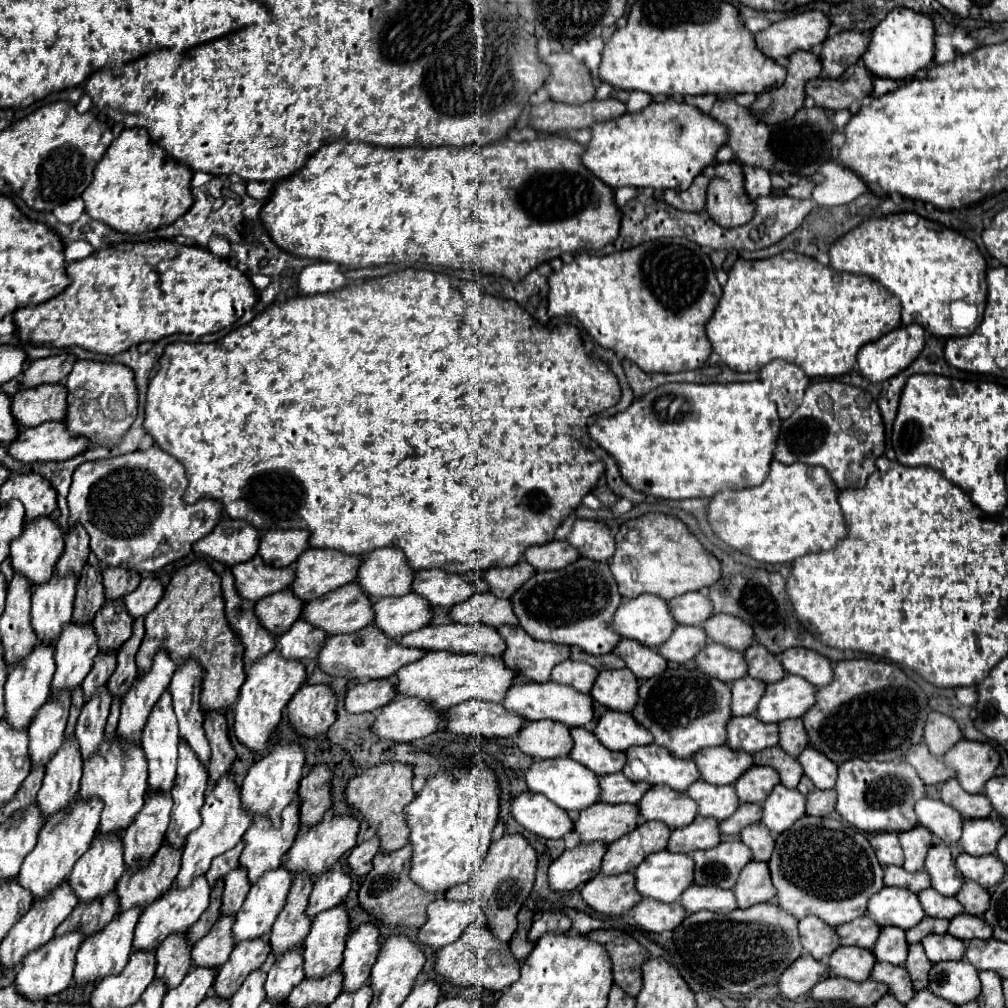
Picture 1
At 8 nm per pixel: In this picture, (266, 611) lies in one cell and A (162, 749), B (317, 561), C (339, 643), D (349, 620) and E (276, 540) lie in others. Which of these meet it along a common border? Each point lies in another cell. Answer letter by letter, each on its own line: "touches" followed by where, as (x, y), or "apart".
A: apart
B: touches (297, 595)
C: apart
D: touches (301, 610)
E: apart

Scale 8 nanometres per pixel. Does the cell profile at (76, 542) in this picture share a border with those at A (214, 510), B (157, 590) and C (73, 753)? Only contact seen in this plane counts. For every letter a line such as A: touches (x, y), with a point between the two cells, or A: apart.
A: touches (85, 531)
B: apart
C: apart

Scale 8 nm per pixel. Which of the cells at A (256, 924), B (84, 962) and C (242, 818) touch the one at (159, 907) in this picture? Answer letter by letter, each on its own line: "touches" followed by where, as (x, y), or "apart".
A: apart
B: touches (135, 928)
C: touches (190, 883)

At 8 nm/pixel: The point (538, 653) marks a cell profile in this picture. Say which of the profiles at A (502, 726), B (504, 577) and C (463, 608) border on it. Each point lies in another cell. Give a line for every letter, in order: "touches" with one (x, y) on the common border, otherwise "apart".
A: apart
B: apart
C: touches (507, 624)

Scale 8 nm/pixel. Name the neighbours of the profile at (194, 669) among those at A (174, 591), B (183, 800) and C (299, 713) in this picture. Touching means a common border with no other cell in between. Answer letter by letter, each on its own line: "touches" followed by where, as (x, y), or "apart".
A: touches (200, 681)
B: touches (193, 750)
C: apart

